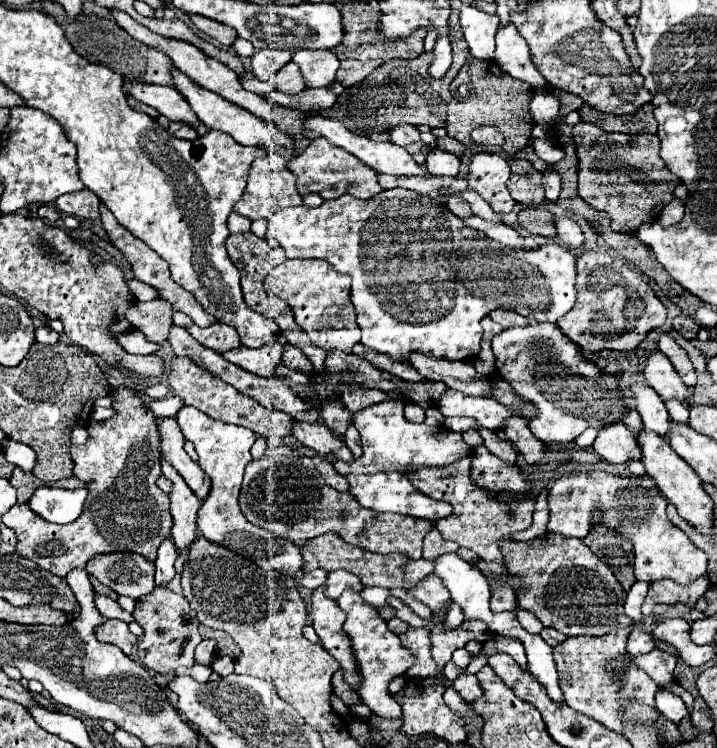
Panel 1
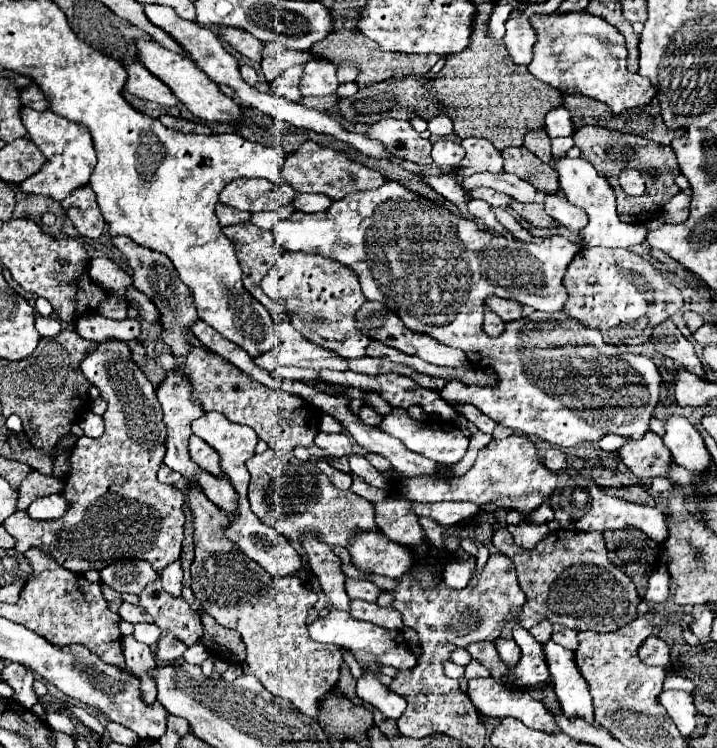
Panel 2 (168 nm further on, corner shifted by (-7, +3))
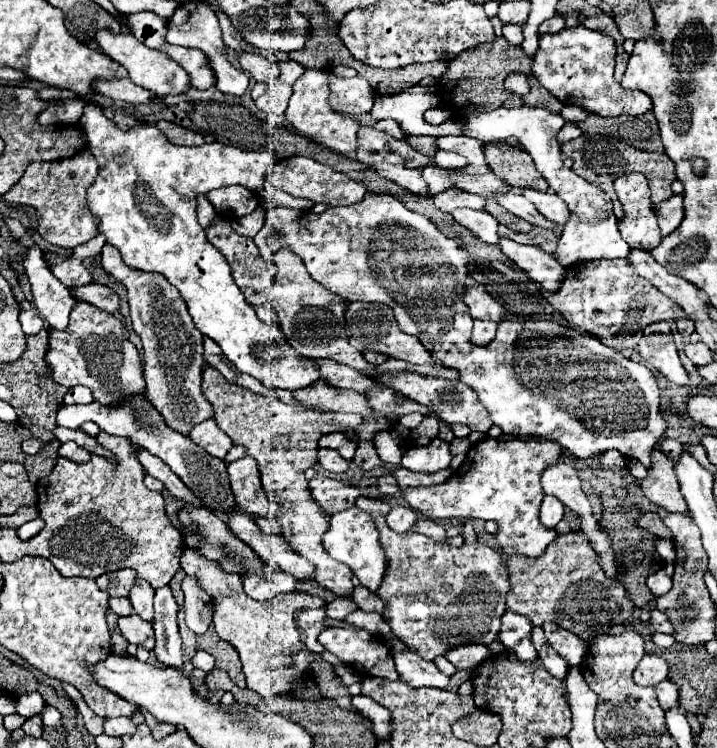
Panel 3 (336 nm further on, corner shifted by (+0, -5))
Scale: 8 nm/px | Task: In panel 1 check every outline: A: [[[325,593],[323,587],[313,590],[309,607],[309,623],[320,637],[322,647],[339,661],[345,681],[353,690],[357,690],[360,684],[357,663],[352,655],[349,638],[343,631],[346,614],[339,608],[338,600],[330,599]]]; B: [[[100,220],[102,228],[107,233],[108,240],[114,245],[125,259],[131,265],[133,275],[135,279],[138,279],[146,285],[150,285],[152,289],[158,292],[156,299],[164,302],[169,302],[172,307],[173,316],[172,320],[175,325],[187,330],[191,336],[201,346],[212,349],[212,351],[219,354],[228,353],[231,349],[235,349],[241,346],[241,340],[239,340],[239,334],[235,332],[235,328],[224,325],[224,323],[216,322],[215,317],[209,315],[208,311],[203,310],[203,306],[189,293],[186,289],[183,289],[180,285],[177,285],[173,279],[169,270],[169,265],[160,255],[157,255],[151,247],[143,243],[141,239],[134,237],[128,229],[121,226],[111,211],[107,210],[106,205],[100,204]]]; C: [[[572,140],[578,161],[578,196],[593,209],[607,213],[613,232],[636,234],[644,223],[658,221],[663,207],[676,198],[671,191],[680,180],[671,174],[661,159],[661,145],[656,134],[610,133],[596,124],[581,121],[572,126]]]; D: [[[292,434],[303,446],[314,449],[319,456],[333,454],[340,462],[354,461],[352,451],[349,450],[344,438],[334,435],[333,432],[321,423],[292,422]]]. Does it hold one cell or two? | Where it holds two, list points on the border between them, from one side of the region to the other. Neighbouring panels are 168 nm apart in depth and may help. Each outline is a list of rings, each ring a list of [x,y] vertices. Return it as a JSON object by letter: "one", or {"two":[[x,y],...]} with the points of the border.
{"A":"one","B":{"two":[[174,312],[183,312],[202,327],[215,322]]},"C":"one","D":"one"}

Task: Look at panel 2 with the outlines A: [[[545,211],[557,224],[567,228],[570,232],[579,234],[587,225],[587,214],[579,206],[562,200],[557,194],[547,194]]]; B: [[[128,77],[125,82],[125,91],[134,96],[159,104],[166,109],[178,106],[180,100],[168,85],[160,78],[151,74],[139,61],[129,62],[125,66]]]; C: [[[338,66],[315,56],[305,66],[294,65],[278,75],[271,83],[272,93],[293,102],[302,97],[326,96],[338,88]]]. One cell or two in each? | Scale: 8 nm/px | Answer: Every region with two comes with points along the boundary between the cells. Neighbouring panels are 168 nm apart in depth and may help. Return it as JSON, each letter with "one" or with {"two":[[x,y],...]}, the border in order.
{"A":"one","B":"one","C":{"two":[[303,67],[299,80],[299,91],[303,96]]}}

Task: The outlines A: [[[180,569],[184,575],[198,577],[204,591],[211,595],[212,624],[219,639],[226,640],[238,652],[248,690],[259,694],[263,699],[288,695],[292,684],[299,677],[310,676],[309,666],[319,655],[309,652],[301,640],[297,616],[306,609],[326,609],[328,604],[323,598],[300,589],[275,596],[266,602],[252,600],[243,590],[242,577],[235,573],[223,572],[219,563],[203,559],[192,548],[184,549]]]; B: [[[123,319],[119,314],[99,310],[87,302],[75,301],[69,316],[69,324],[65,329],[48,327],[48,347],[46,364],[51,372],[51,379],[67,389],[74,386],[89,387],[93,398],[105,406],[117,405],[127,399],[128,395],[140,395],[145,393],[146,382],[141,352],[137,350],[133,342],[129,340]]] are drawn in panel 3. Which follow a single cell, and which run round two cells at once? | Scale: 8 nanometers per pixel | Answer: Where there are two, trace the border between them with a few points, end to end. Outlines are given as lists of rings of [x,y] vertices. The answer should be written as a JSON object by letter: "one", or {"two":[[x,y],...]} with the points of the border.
{"A":"one","B":"one"}

